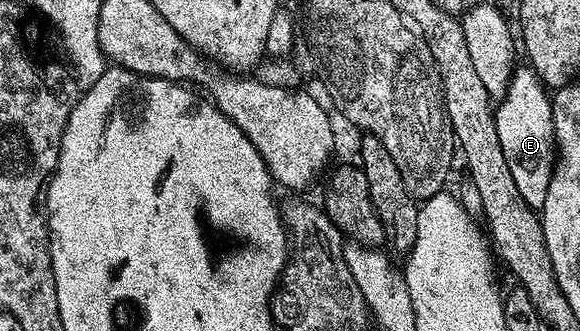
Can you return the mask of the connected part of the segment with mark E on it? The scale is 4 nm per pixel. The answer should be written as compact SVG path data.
M516 67L507 92L502 100L498 101L494 113L497 138L501 138L501 150L505 154L505 162L509 162L513 182L528 206L541 210L549 194L549 182L555 173L557 149L551 96L534 68Z

